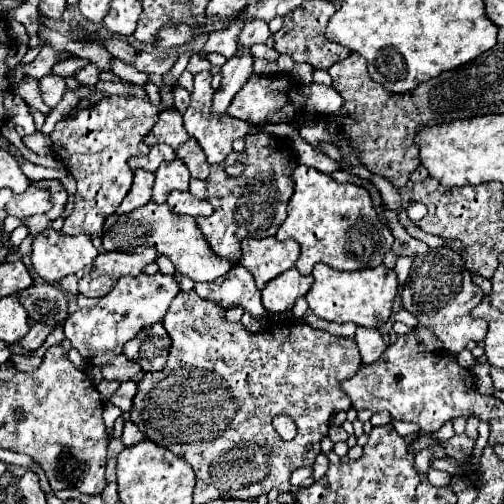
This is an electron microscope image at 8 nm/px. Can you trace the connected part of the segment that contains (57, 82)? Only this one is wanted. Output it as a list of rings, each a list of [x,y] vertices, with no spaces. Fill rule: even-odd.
[[[42,76],[40,80],[40,94],[46,106],[56,106],[64,94],[64,78],[60,76]]]

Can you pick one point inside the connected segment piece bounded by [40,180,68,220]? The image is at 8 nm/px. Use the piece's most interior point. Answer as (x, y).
(59, 195)

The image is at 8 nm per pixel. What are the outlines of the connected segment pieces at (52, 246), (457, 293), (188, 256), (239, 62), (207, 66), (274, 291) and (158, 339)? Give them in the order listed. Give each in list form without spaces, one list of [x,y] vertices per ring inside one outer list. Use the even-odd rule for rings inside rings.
[[[46,228],[32,242],[34,270],[48,282],[58,282],[68,274],[88,274],[98,256],[86,234],[68,236]]]
[[[432,248],[422,256],[416,256],[410,268],[410,276],[404,284],[402,300],[404,308],[416,316],[418,324],[432,330],[436,338],[448,352],[462,352],[468,342],[482,342],[488,330],[484,320],[474,320],[470,310],[478,306],[484,298],[480,286],[470,278],[470,272],[464,266],[464,260],[450,248]]]
[[[148,202],[146,206],[134,212],[128,212],[122,216],[120,214],[108,216],[104,222],[102,244],[104,244],[104,250],[120,250],[120,252],[136,252],[146,246],[156,246],[158,254],[164,254],[170,258],[170,262],[176,266],[176,272],[186,274],[194,282],[212,282],[218,276],[224,276],[232,268],[232,262],[212,254],[194,218],[170,212],[168,204]]]
[[[240,46],[236,54],[226,60],[226,64],[220,70],[222,74],[220,88],[214,94],[214,110],[220,110],[220,114],[228,110],[234,94],[242,88],[242,84],[252,74],[252,64],[254,64],[254,56],[248,46]]]
[[[192,54],[190,62],[188,62],[188,66],[186,66],[186,70],[192,72],[192,74],[198,74],[198,72],[202,72],[202,70],[211,70],[211,68],[212,64],[210,64],[206,58],[200,58],[198,54]]]
[[[290,268],[262,288],[262,304],[268,312],[292,310],[296,298],[306,296],[312,282],[312,276],[302,276],[296,268]]]
[[[156,322],[140,330],[136,338],[124,344],[124,356],[140,364],[144,372],[160,372],[166,366],[166,358],[170,352],[170,336],[166,328]]]

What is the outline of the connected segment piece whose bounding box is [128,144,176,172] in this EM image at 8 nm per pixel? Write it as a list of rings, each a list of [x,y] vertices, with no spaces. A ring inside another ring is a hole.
[[[156,144],[150,148],[150,152],[146,156],[136,156],[136,158],[130,158],[130,168],[144,168],[144,170],[150,170],[150,172],[156,172],[156,168],[162,164],[162,162],[170,162],[174,160],[176,154],[170,146],[166,144]]]

